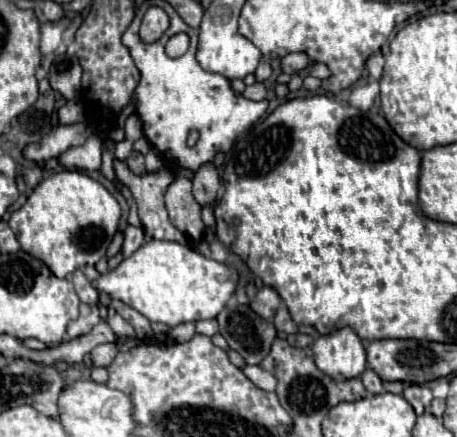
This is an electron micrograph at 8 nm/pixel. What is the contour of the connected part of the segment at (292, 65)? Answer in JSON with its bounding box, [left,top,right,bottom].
[282,53,308,73]

